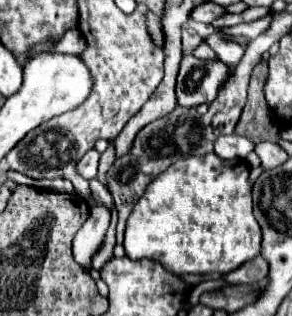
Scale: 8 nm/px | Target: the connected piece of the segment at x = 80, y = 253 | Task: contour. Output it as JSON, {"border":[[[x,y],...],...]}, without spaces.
{"border":[[[89,200],[89,206],[91,206],[91,214],[73,240],[75,262],[79,262],[85,270],[91,270],[91,260],[101,248],[105,240],[105,232],[109,228],[109,210],[103,206],[95,206],[93,200]]]}

